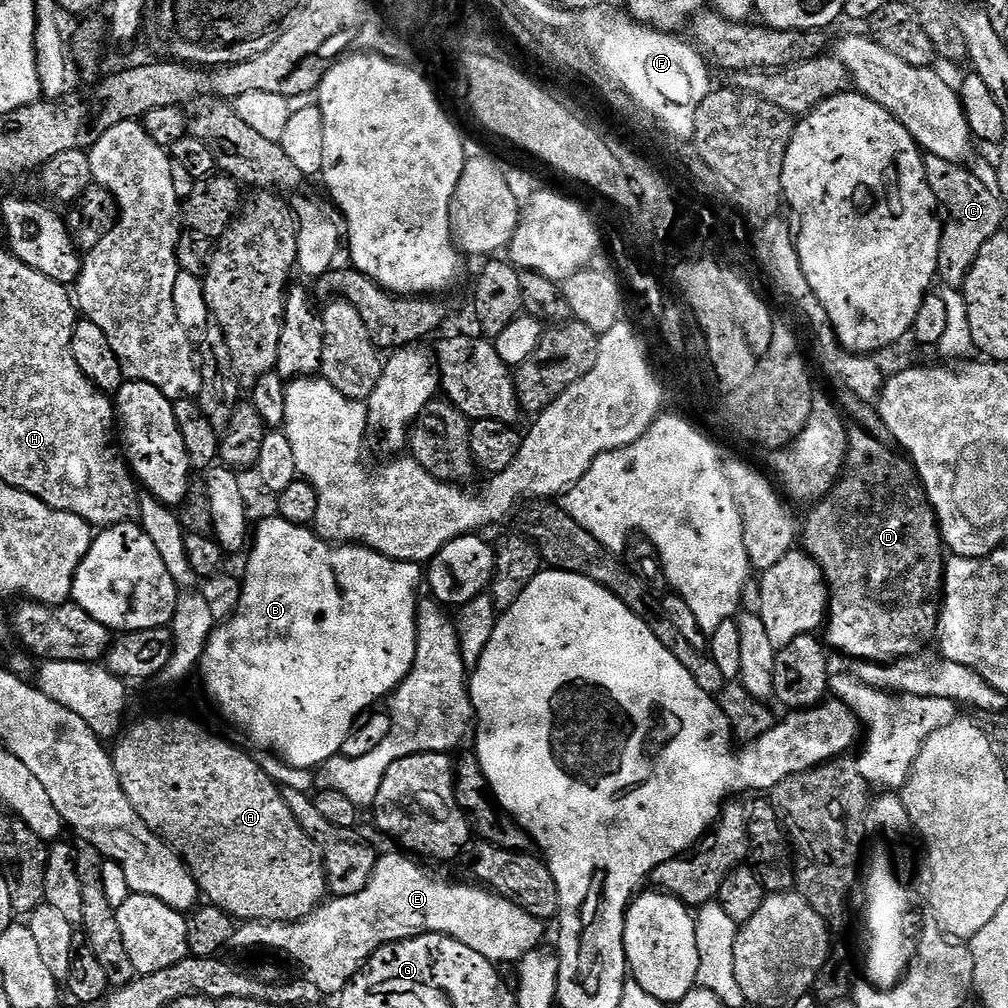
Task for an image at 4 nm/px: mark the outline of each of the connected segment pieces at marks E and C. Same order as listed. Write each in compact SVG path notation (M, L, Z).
M403 851L388 852L377 859L374 874L370 882L358 894L338 896L314 909L301 920L291 922L269 922L253 920L244 922L235 929L231 943L241 944L244 948L277 948L288 956L293 956L304 967L303 975L325 997L335 997L344 991L344 987L352 981L361 964L382 946L393 944L399 940L409 940L412 936L421 936L423 932L437 932L443 936L462 942L462 946L470 946L482 958L497 965L511 965L518 962L526 954L537 951L541 947L540 939L544 936L545 925L536 916L507 900L484 886L472 884L451 884L448 880L439 880L431 876L424 868L415 864L417 861Z
M929 154L924 157L924 169L926 170L928 185L934 194L937 205L942 206L943 215L946 217L940 234L938 276L941 281L944 279L950 287L956 288L954 290L963 289L966 274L970 274L970 266L974 266L974 258L978 258L978 250L982 250L982 246L986 246L986 242L990 242L990 238L994 238L994 234L1001 231L996 224L996 207L1002 203L1001 197L989 185L982 183L976 177L975 171L968 169L967 172L964 167L963 163L954 160L938 158Z

